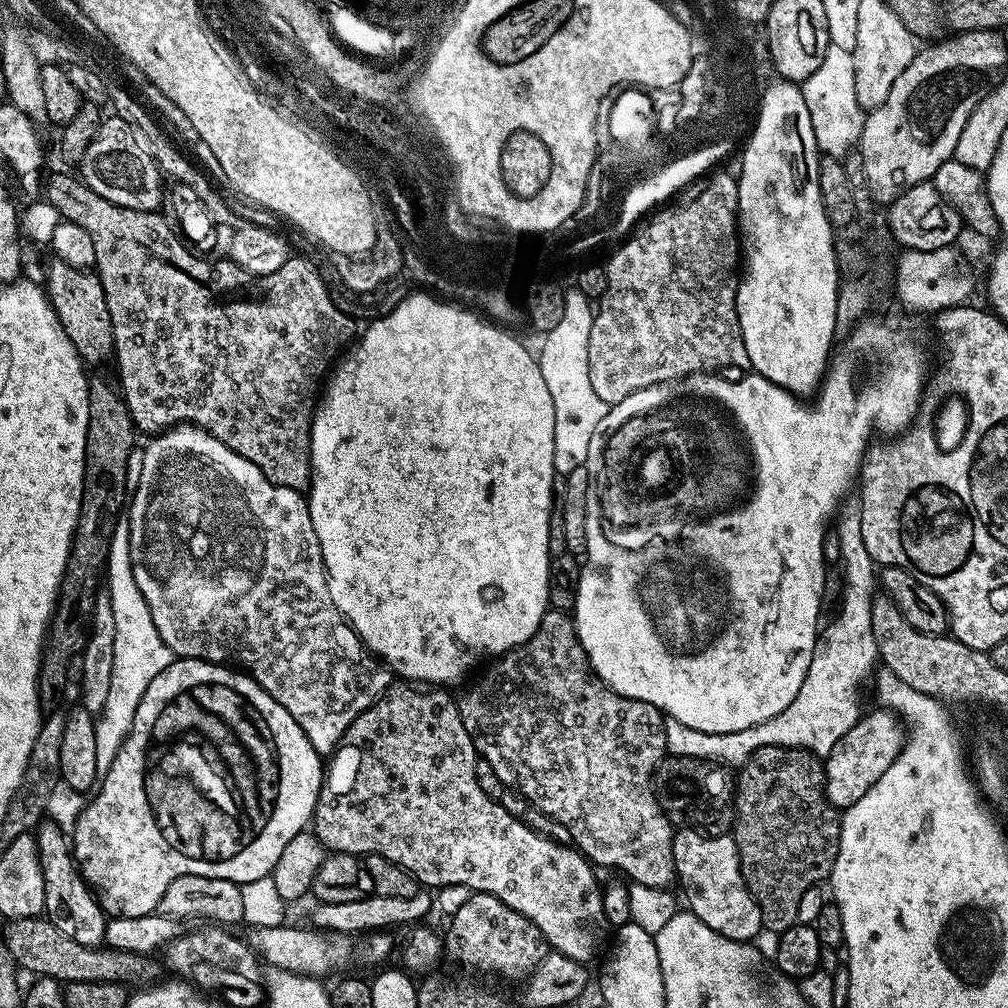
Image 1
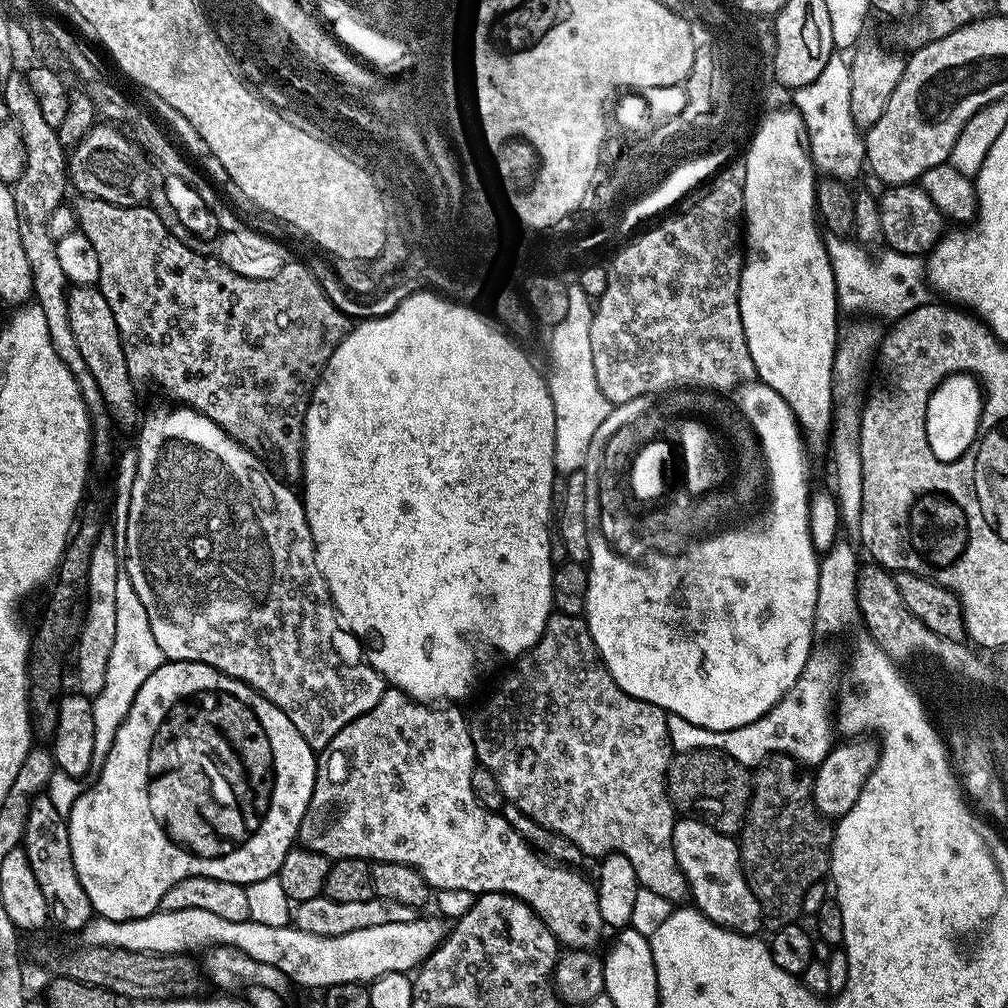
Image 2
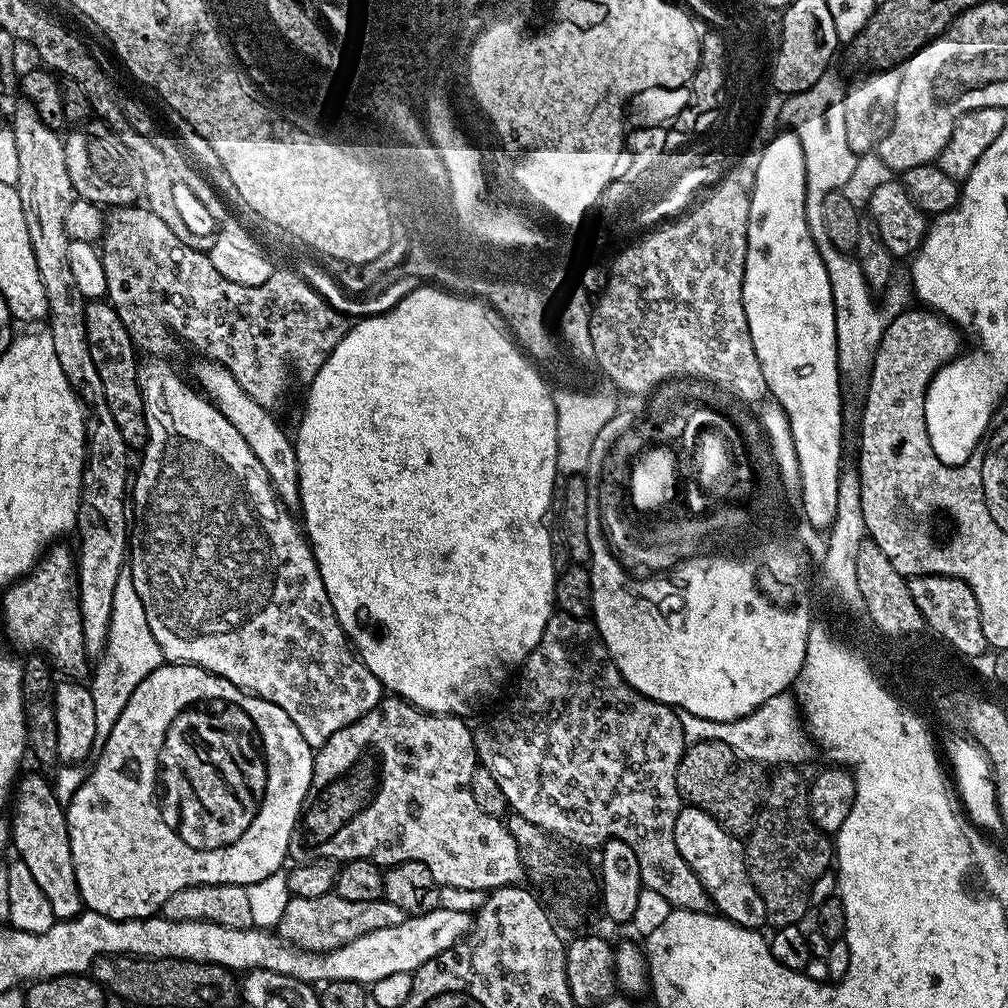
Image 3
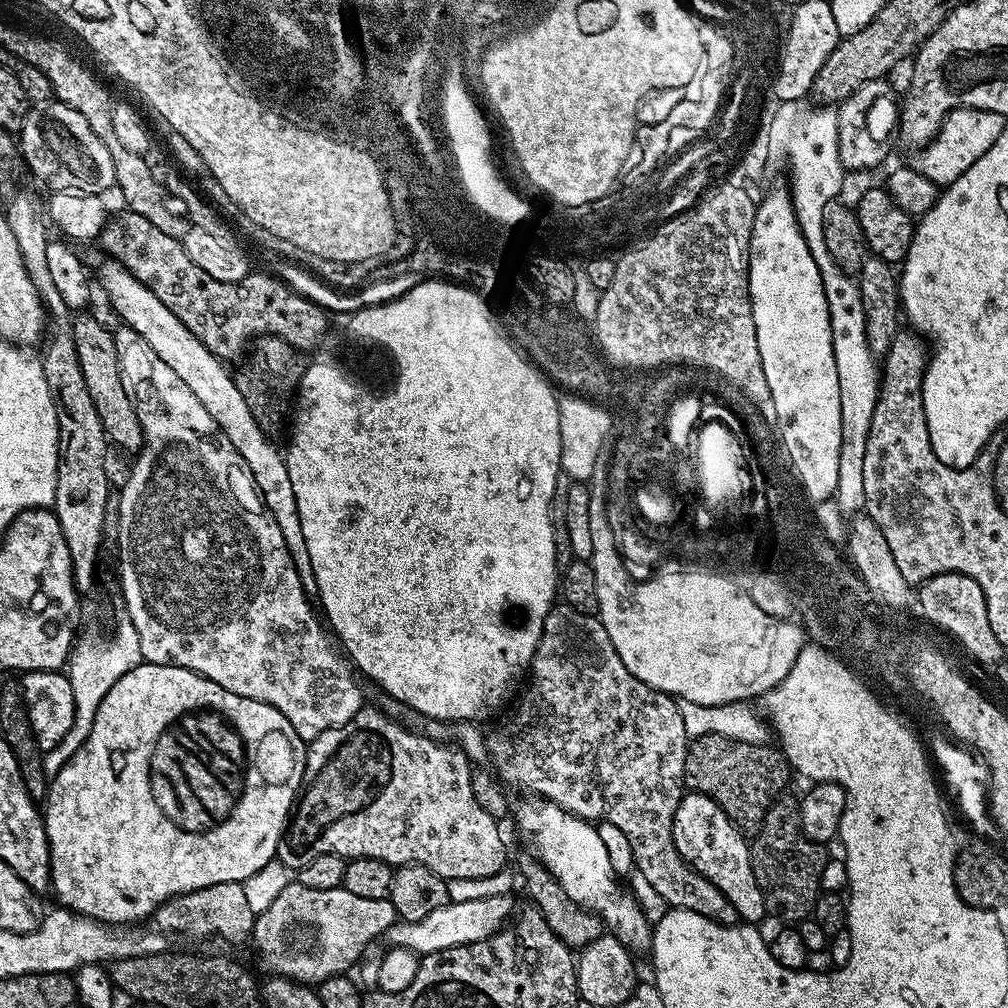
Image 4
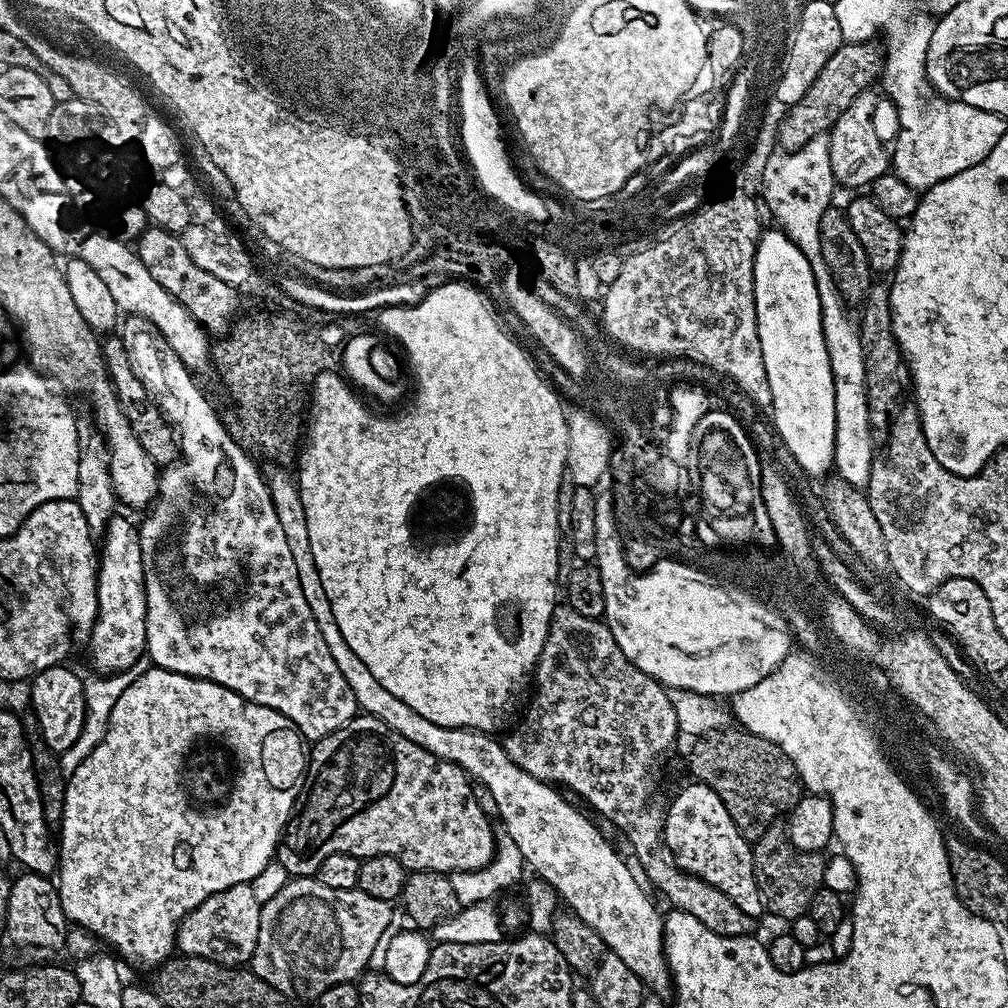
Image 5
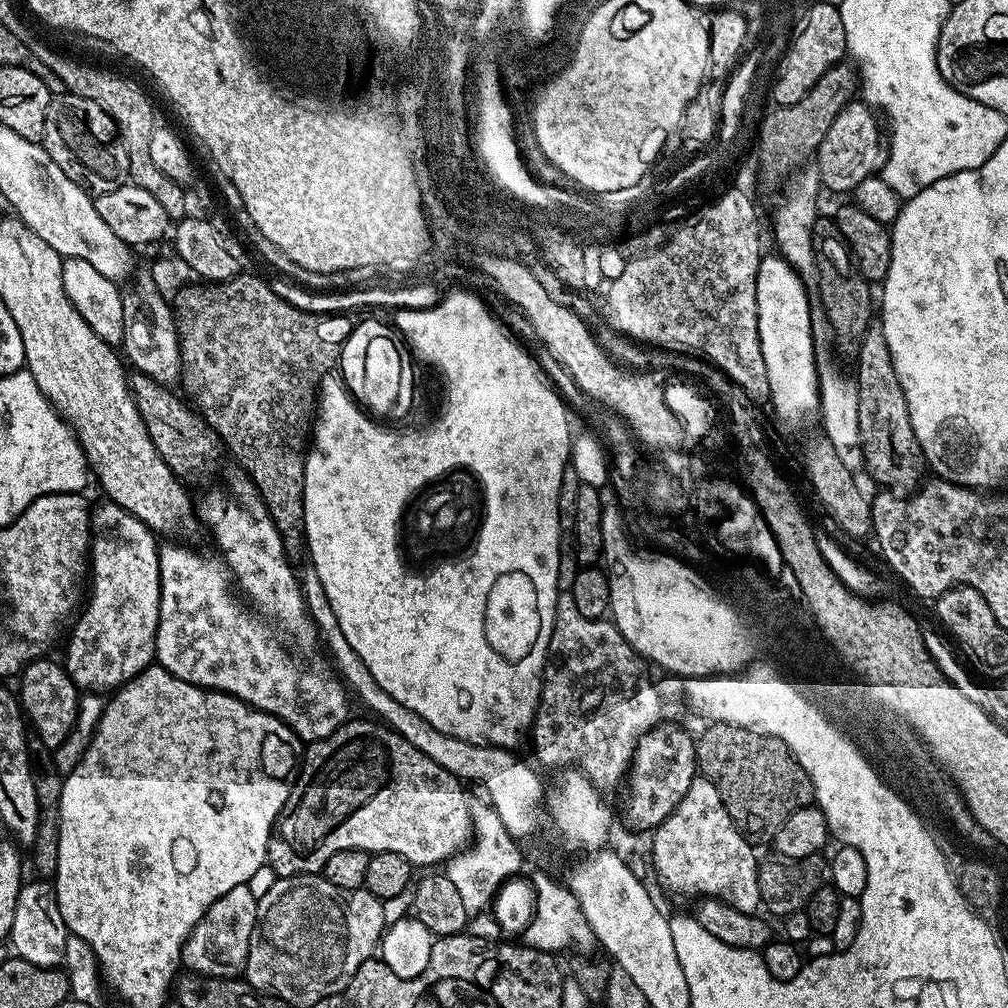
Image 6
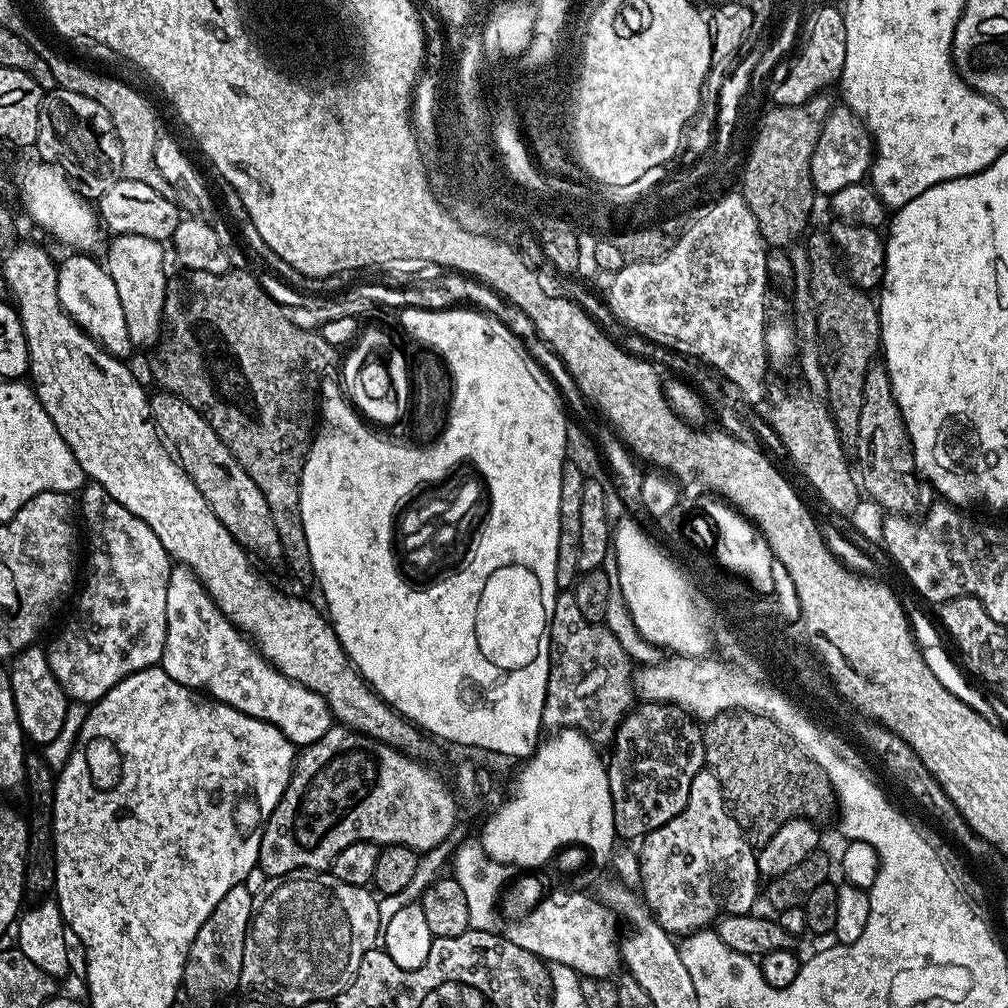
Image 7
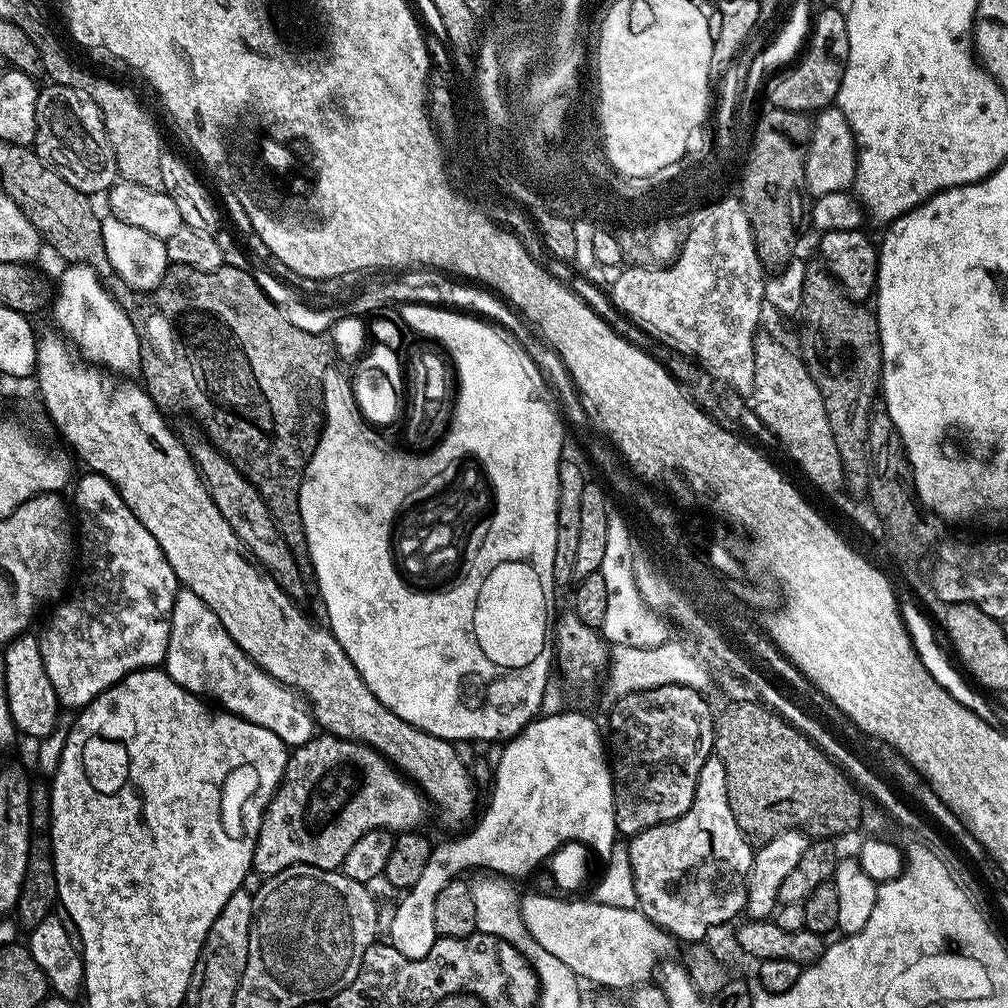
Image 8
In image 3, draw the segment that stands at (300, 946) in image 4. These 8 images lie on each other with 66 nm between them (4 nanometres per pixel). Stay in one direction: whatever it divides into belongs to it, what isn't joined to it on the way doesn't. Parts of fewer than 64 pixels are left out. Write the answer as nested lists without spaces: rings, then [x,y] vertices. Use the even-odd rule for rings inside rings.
[[[335,894],[316,898],[292,896],[286,906],[286,914],[282,914],[278,925],[278,935],[296,948],[307,952],[329,952],[338,946],[346,946],[354,942],[354,938],[362,938],[362,934],[370,934],[374,930],[382,930],[386,926],[398,926],[405,920],[405,914],[389,900],[374,902],[346,902],[346,898]]]

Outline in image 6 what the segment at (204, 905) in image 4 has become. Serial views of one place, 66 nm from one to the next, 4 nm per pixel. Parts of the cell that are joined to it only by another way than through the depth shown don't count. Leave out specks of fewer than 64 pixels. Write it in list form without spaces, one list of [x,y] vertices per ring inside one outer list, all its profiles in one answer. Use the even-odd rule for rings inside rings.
[[[248,884],[234,886],[194,926],[186,938],[180,955],[183,967],[189,973],[198,976],[231,976],[239,977],[248,961],[250,942],[256,925],[256,902],[258,896]]]

